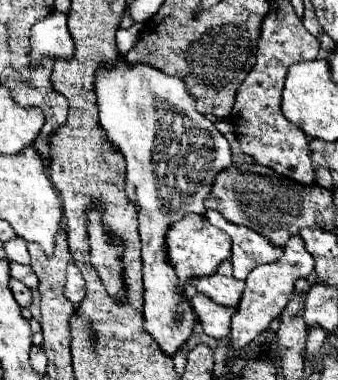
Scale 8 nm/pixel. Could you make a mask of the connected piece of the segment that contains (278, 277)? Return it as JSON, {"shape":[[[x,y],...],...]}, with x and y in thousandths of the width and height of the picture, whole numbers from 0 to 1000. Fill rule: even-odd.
{"shape":[[[873,616],[849,632],[849,642],[837,653],[837,674],[820,689],[772,695],[760,705],[749,705],[725,737],[731,753],[725,753],[725,768],[701,805],[701,821],[689,832],[689,853],[683,853],[689,916],[719,916],[749,889],[760,889],[772,874],[784,874],[796,863],[796,853],[843,816],[843,805],[867,774],[873,742],[885,732],[908,732],[926,716],[926,705],[932,705],[932,684],[908,663],[902,637],[885,616]]]}

